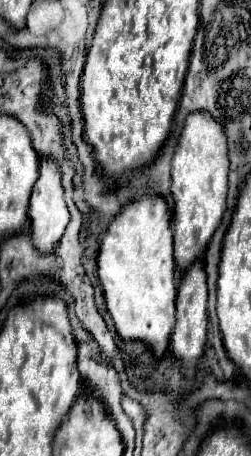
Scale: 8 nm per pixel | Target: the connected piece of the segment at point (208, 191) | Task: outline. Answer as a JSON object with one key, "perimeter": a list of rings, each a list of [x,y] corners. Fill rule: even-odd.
{"perimeter":[[[191,112],[185,120],[183,132],[179,136],[179,142],[175,146],[173,162],[171,162],[171,196],[175,200],[173,208],[173,232],[175,232],[175,262],[181,270],[189,268],[193,260],[201,258],[207,250],[207,244],[219,226],[223,212],[225,212],[225,198],[227,198],[227,174],[229,174],[229,152],[227,152],[227,136],[219,122],[211,118],[211,114],[205,112]]]}

